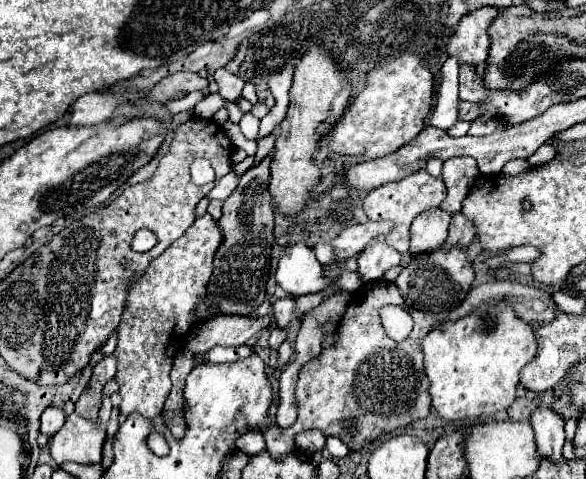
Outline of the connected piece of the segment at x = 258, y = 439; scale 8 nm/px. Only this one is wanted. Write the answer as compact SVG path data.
M259 430L257 432L247 432L245 436L241 436L237 440L237 448L241 452L245 452L247 456L255 456L259 452L265 452L265 438Z

